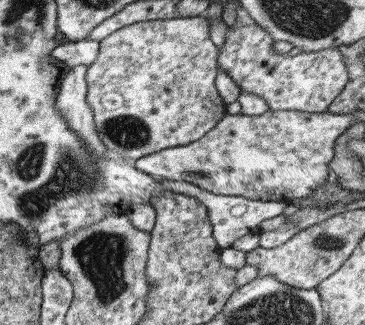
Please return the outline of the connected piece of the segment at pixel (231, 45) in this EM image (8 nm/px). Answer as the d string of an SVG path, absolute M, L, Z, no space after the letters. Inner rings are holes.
M256 23L240 27L229 26L223 44L218 49L218 70L232 78L241 91L263 99L268 110L294 110L308 113L327 111L331 101L348 81L348 71L341 53L336 48L328 48L313 52L299 52L296 55L288 55L288 52L279 54L273 50L273 42L271 35Z

